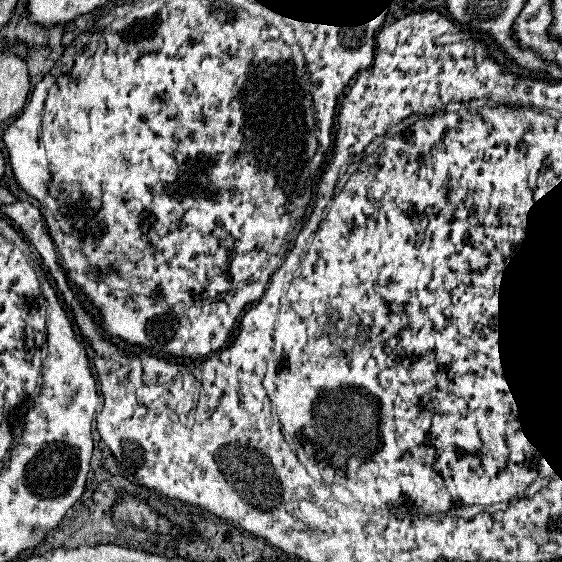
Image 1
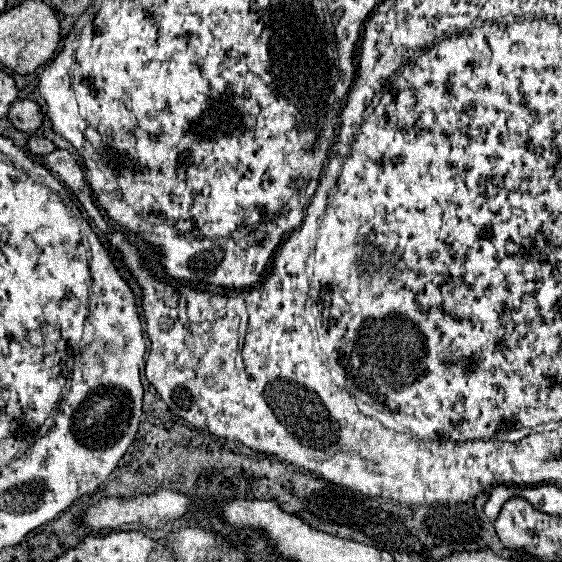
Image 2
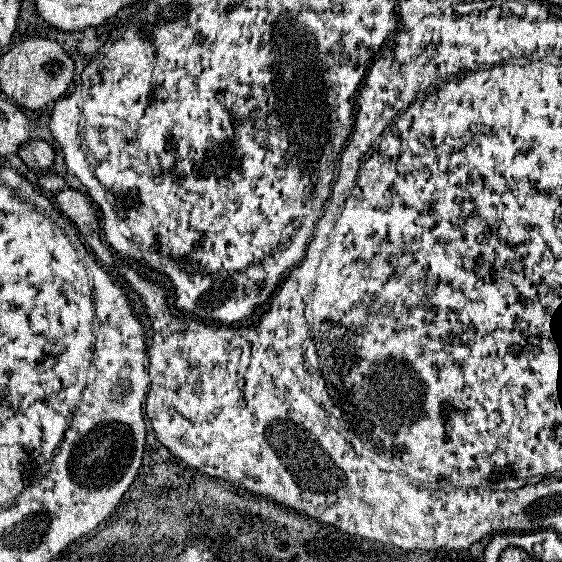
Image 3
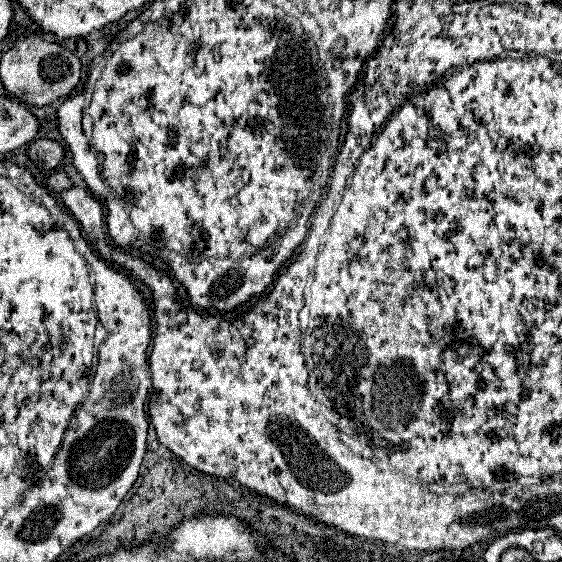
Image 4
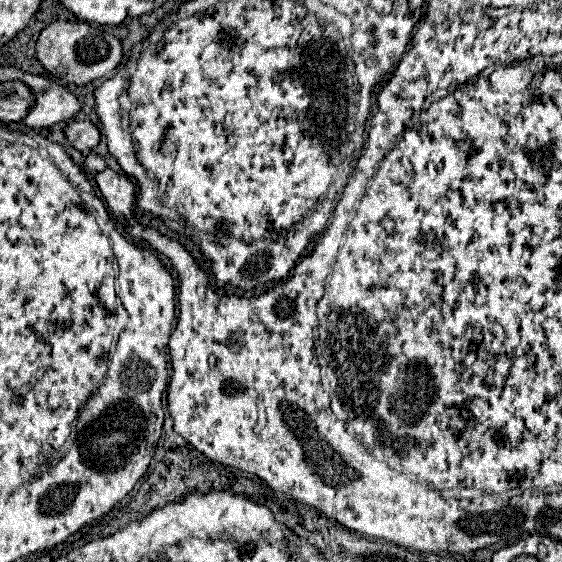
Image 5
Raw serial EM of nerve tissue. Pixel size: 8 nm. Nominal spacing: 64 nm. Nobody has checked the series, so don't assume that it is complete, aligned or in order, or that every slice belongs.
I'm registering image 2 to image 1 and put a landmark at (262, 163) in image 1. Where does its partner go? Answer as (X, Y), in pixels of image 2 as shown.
(292, 98)

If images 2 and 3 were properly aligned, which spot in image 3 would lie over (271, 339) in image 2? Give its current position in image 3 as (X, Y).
(272, 382)

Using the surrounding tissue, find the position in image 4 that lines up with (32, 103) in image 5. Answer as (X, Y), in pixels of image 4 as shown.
(1, 124)

